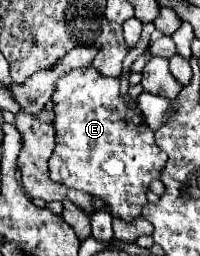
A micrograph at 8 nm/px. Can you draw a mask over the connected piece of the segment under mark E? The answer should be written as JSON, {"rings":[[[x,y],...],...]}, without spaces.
{"rings":[[[90,65],[58,79],[52,103],[56,149],[48,161],[50,179],[102,199],[114,219],[132,223],[148,203],[146,191],[150,181],[160,175],[168,159],[156,145],[154,131],[146,127],[138,101],[120,97],[120,81],[100,75]]]}

